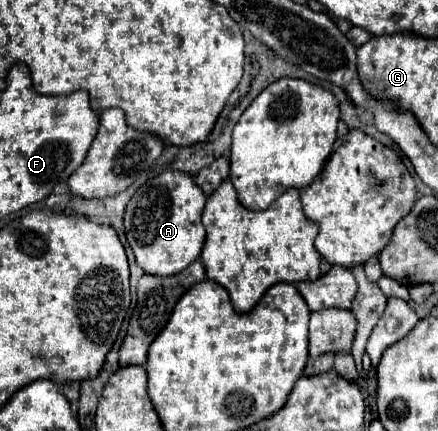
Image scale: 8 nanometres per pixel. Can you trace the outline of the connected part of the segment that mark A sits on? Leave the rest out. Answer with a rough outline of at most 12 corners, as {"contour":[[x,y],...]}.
{"contour":[[161,172],[133,194],[125,234],[147,274],[199,258],[203,190]]}

